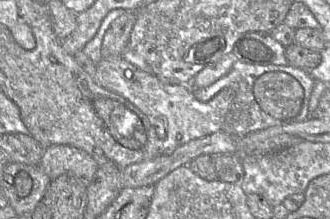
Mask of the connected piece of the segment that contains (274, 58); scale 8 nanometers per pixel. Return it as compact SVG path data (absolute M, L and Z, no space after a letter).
M267 32L242 35L232 51L235 60L260 65L287 65L286 48Z

